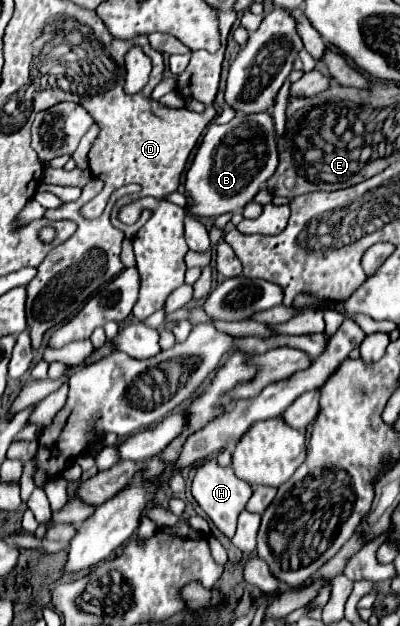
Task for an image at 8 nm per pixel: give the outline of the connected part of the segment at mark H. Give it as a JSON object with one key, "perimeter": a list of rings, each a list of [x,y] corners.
{"perimeter":[[[210,458],[202,466],[198,466],[198,470],[196,470],[196,476],[194,476],[194,482],[192,482],[192,494],[194,494],[196,502],[200,504],[200,508],[216,524],[216,528],[222,534],[226,534],[228,538],[232,538],[234,532],[236,532],[236,520],[238,520],[240,512],[246,508],[246,502],[252,496],[252,486],[246,484],[244,480],[236,478],[236,474],[230,466],[222,468],[222,466],[218,466],[218,462],[214,458]]]}

